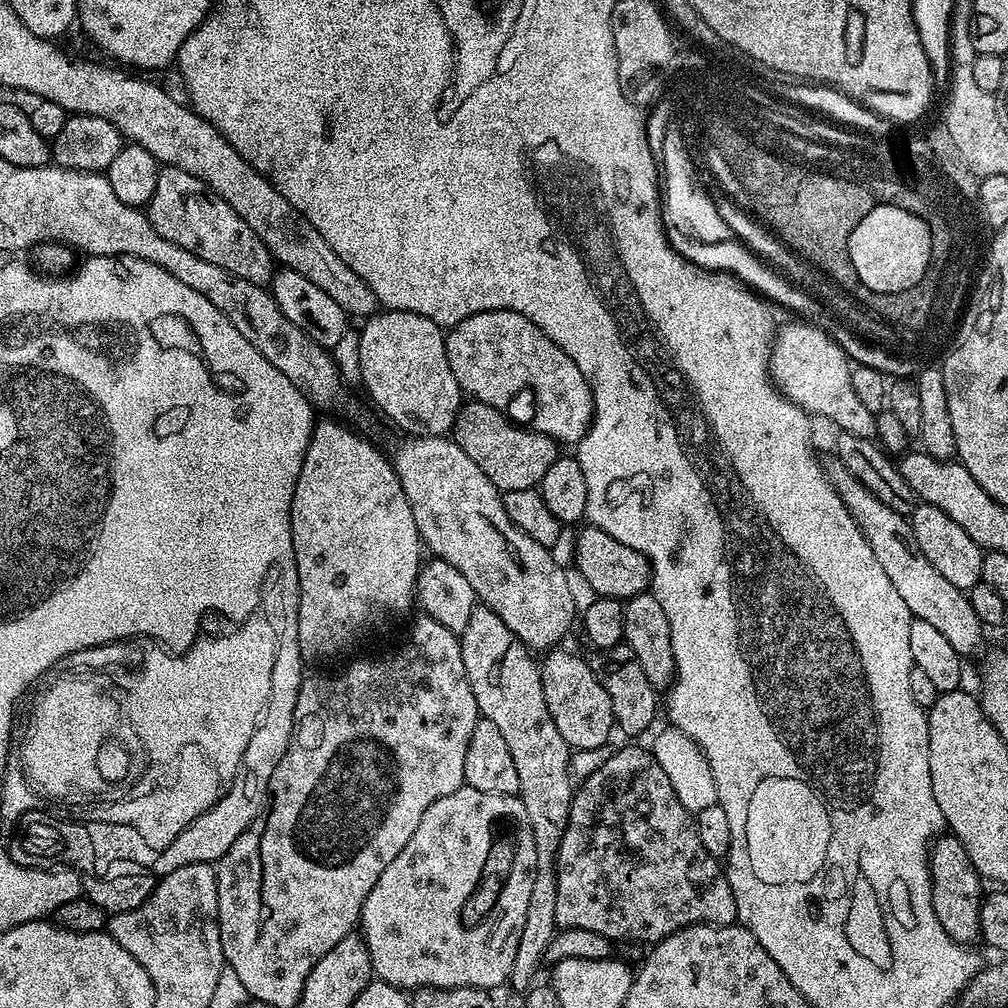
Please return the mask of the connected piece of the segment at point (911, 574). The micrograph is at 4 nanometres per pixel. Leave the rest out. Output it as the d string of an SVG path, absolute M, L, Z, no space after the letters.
M835 458L829 460L826 464L828 481L842 498L846 510L850 510L858 530L862 530L866 542L870 542L874 558L878 558L886 578L890 578L894 590L898 590L902 602L906 602L913 617L935 626L961 658L974 655L984 640L986 629L978 622L978 614L974 614L967 595L961 588L942 578L942 574L938 574L938 570L934 570L934 566L926 562L922 553L909 543L914 538L909 517L890 510L890 506L882 506L882 502L878 502L878 498L874 498L874 494L870 494L870 490L866 490L866 486L862 486L862 482L858 482L858 478L854 478L854 474L850 474L844 464Z

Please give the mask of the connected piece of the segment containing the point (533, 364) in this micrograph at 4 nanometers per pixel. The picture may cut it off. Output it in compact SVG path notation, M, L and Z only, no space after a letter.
M510 310L479 312L447 329L444 345L450 370L454 370L454 378L458 378L458 386L465 397L504 410L523 388L529 388L536 399L530 421L535 431L546 434L560 446L575 446L588 433L592 425L592 391L586 378L582 378L582 370L578 370L572 359L553 340L546 338L530 318L522 318L522 314Z

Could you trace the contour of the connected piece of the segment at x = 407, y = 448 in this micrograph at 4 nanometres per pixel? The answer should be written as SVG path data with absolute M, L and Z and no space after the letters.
M409 435L397 446L396 453L391 453L390 459L392 461L392 469L396 471L398 478L402 482L402 490L406 494L406 502L410 502L410 510L414 514L414 522L418 526L418 534L420 535L423 547L427 551L429 548L432 551L431 555L435 559L450 562L450 566L454 566L454 570L458 570L458 574L462 574L462 578L466 578L466 582L470 582L470 586L476 591L477 601L483 607L494 610L494 614L498 614L498 618L502 618L502 622L506 622L506 626L510 626L510 630L514 630L514 634L528 649L555 649L559 645L556 643L567 634L568 627L572 624L572 619L575 616L577 619L578 616L578 604L576 608L576 600L572 597L572 588L568 585L568 576L564 573L567 571L558 562L554 562L554 558L549 549L542 547L538 542L534 542L534 538L524 536L522 530L518 530L518 526L514 526L514 522L510 522L510 518L504 509L503 495L500 489L494 486L494 482L490 482L490 478L486 478L486 474L482 474L482 470L478 470L478 466L474 466L474 462L457 446L455 440L449 438L447 435Z

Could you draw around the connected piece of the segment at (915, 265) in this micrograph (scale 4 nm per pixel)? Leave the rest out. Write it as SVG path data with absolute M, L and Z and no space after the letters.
M880 209L868 216L852 238L852 255L848 258L851 270L858 270L861 278L872 288L893 291L908 287L924 272L928 260L929 231L912 216L895 209Z

